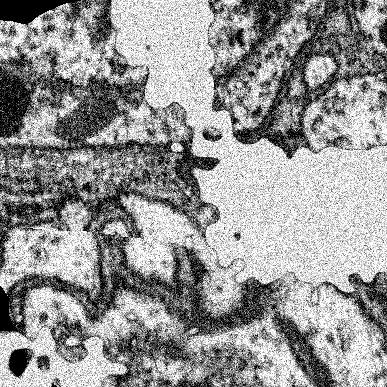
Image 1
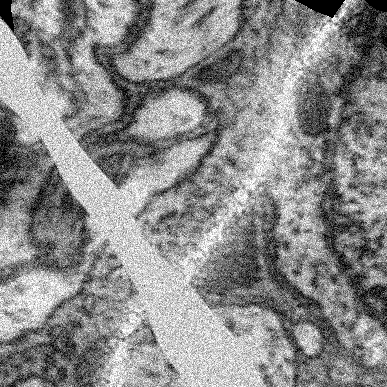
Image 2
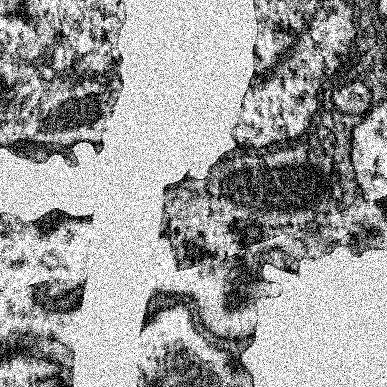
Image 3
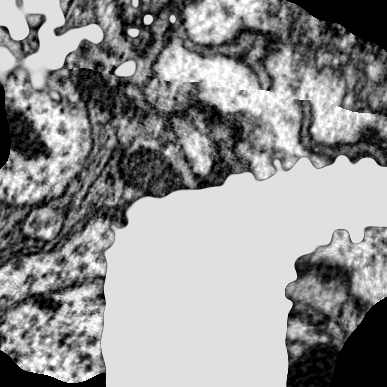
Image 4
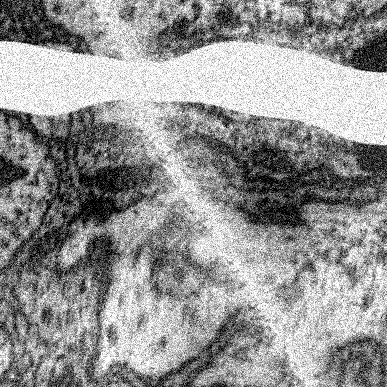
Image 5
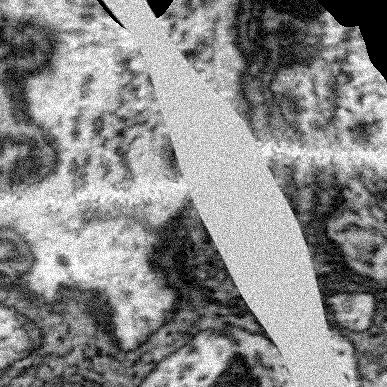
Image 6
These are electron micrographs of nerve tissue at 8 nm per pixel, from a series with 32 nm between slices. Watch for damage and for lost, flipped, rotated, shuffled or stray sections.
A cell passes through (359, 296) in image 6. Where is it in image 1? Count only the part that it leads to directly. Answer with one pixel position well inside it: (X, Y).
(320, 68)

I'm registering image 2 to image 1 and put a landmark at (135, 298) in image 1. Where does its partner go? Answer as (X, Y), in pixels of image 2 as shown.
(123, 102)

